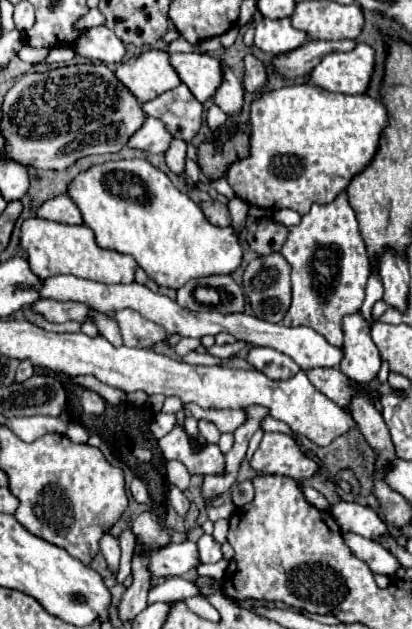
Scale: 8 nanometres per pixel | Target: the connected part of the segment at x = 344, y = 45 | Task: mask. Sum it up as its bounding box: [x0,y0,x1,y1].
[274,40,356,78]

